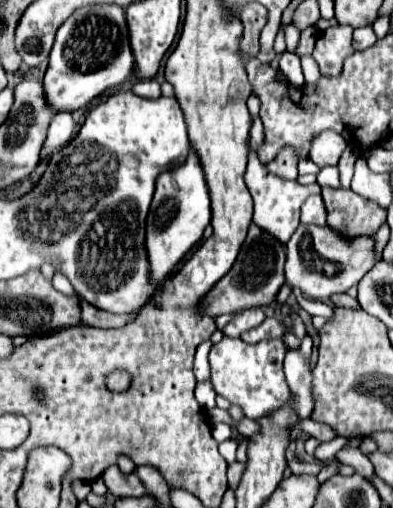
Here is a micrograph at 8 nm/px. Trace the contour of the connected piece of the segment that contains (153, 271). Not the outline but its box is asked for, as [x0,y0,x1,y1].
[146,152,210,282]

